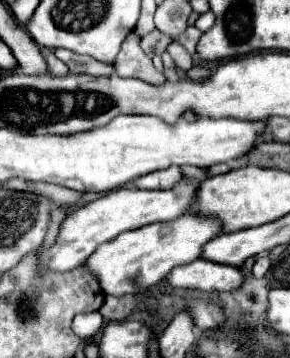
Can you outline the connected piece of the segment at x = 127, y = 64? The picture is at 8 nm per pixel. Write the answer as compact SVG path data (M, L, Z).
M130 33L124 43L122 43L122 49L114 61L114 69L116 69L116 75L120 77L136 77L136 79L142 79L146 83L152 83L152 85L160 85L164 83L164 75L160 71L154 69L152 65L152 59L144 55L144 51L140 49L140 37L136 33Z

